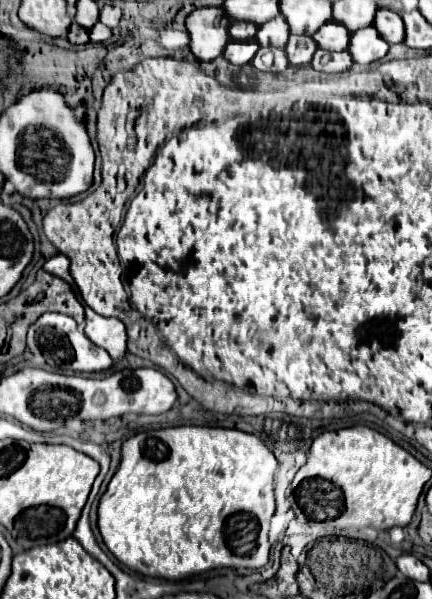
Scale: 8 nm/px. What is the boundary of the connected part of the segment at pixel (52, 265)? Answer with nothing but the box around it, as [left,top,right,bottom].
[44,254,72,282]

